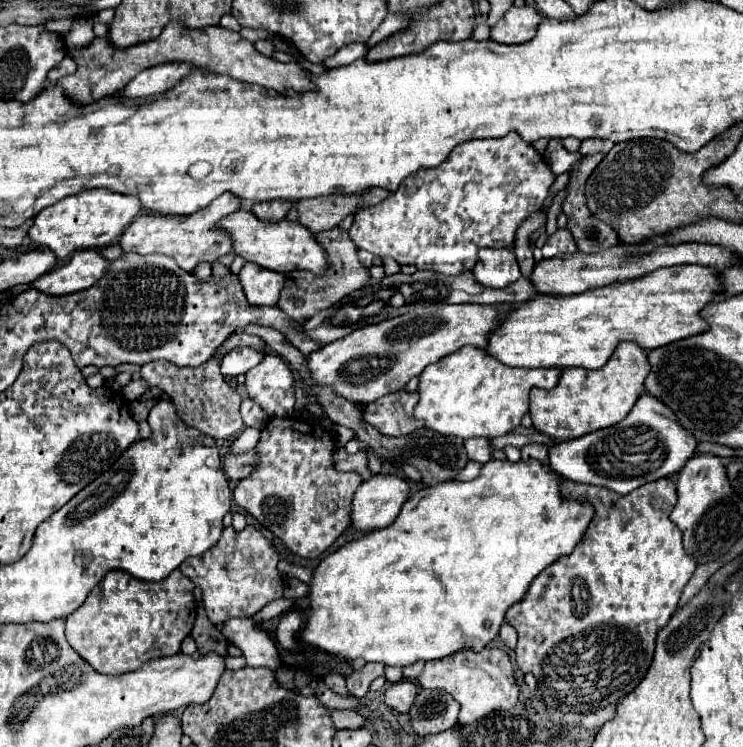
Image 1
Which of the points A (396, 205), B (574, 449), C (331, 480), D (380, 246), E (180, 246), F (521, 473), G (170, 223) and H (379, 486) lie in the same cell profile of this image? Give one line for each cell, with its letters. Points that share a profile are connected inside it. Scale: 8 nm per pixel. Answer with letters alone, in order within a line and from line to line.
A D
B
C
E G
F
H

